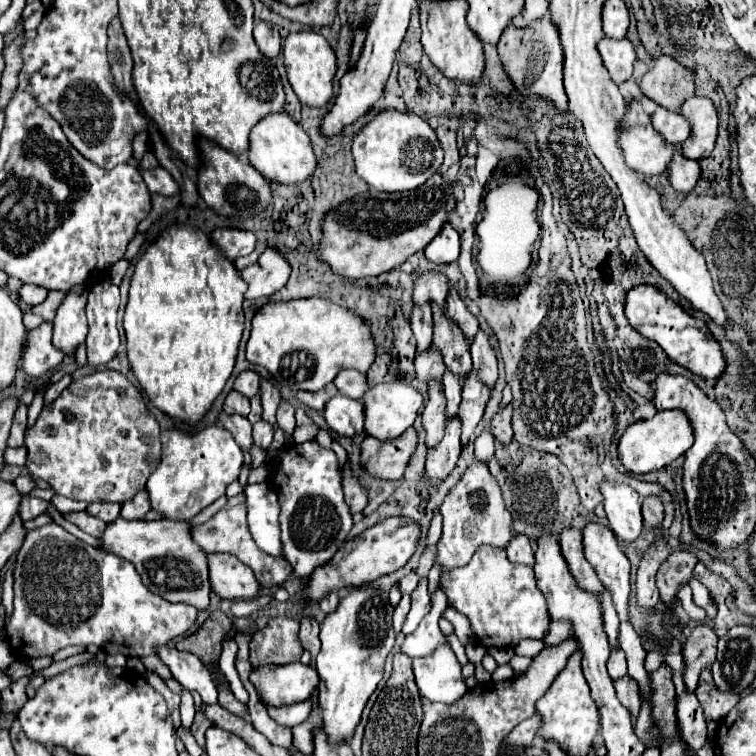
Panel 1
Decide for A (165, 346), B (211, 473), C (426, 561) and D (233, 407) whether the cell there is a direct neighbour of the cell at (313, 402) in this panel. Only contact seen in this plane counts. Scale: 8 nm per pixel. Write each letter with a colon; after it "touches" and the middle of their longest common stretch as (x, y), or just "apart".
A: apart
B: apart
C: apart
D: apart

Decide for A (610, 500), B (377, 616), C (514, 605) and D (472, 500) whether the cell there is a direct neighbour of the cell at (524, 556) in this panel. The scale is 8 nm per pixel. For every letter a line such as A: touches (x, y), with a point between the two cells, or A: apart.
A: apart
B: apart
C: touches (516, 563)
D: touches (508, 542)

